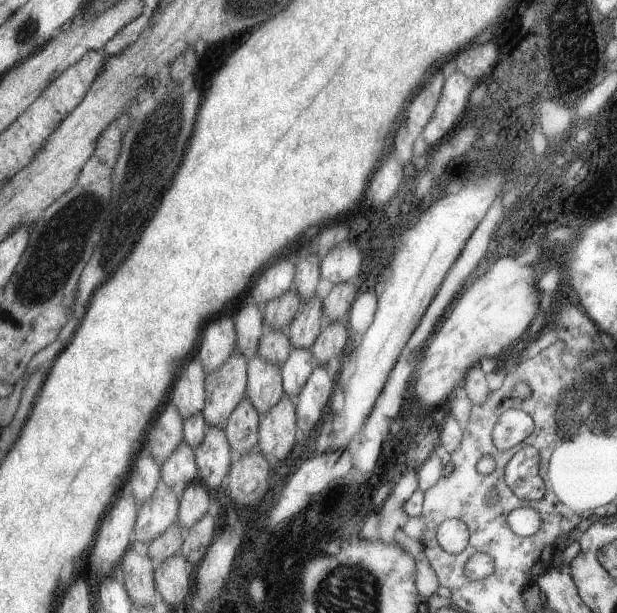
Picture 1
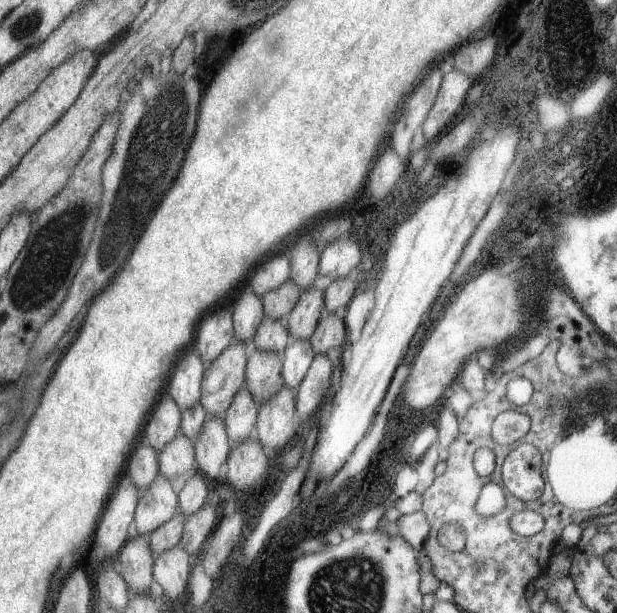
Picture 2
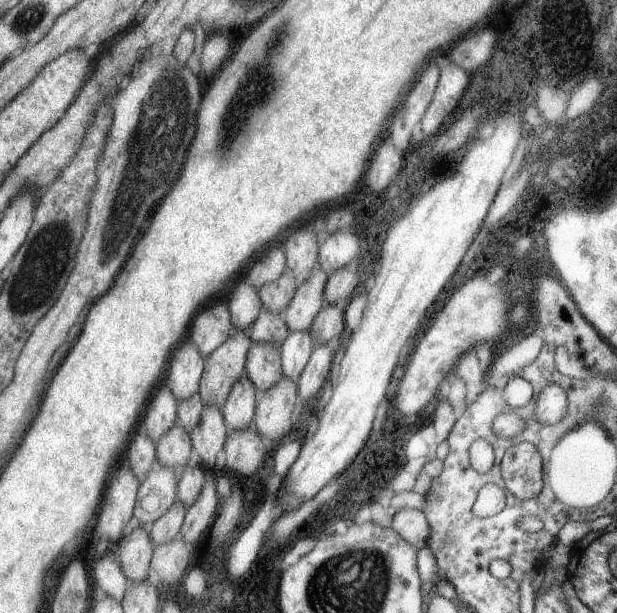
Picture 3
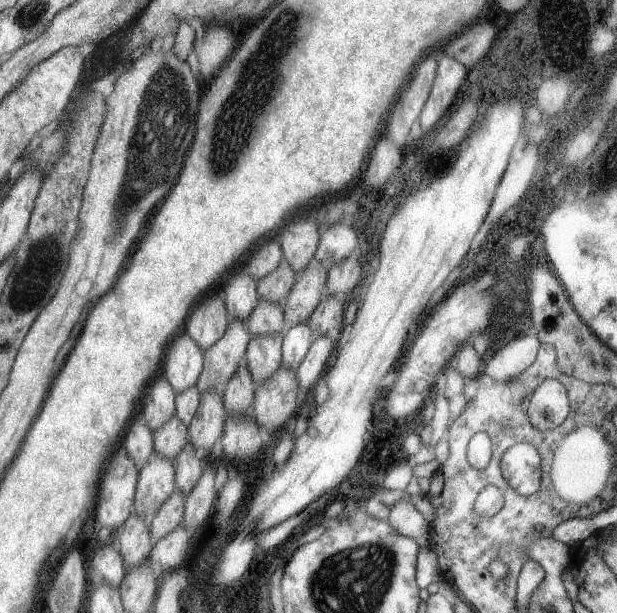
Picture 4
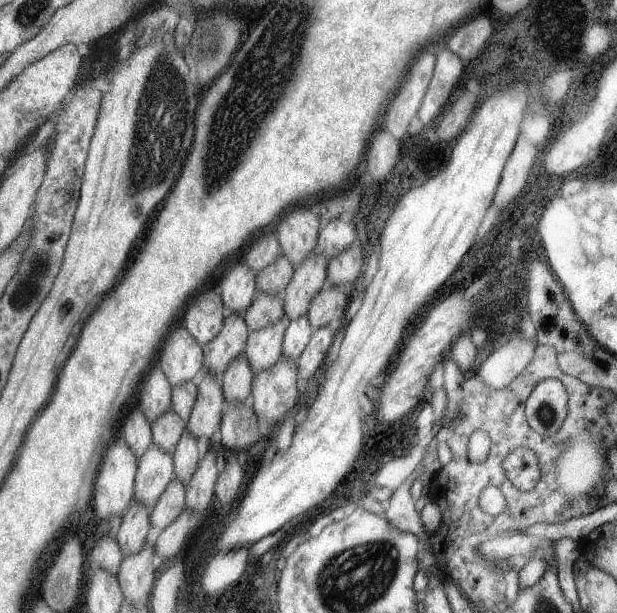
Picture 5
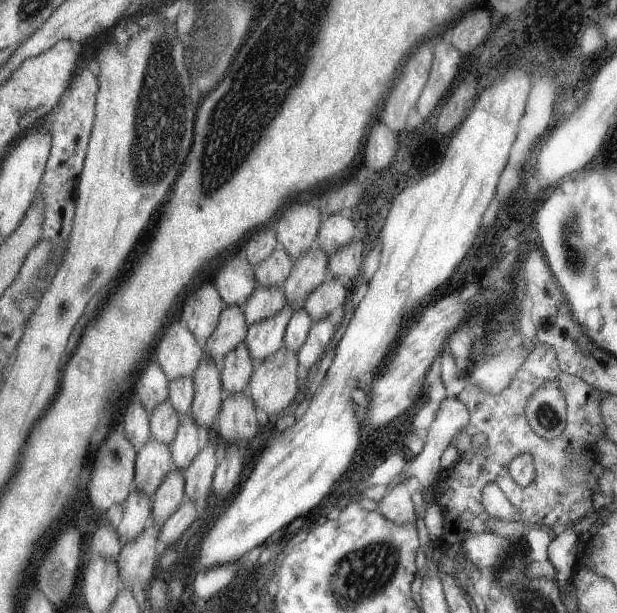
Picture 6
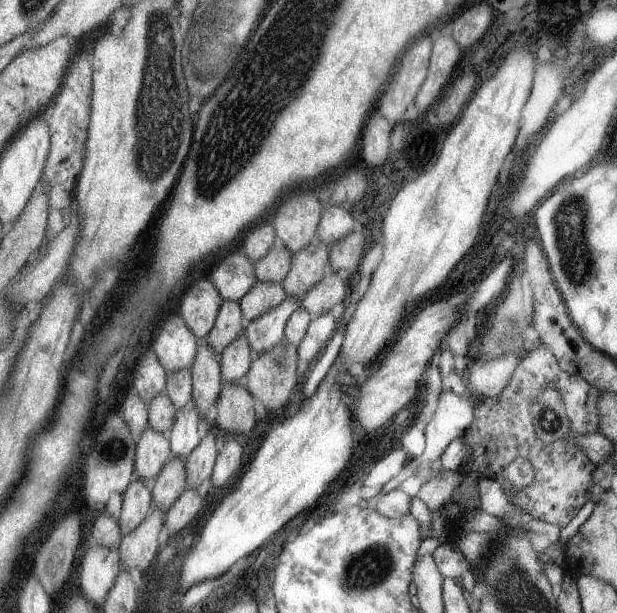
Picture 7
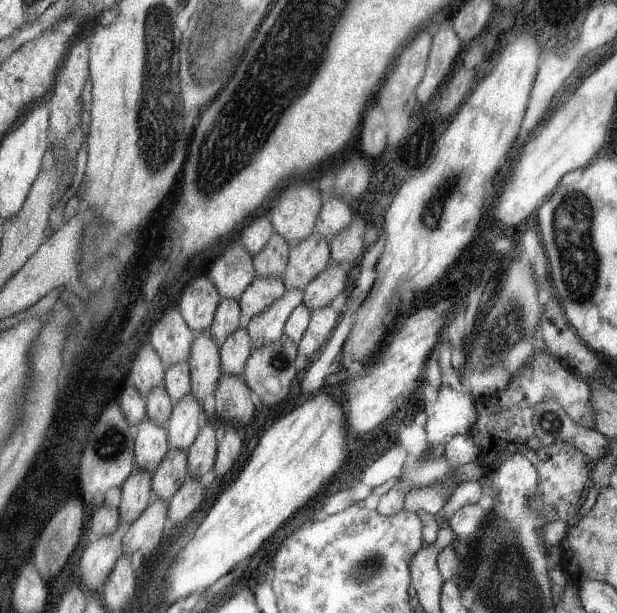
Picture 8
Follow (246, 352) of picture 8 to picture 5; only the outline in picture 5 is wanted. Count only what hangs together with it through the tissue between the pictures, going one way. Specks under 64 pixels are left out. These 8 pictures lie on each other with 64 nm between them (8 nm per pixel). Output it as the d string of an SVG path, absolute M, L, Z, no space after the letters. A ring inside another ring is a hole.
M244 354L231 360L225 374L219 379L227 403L249 402L253 376L249 361Z

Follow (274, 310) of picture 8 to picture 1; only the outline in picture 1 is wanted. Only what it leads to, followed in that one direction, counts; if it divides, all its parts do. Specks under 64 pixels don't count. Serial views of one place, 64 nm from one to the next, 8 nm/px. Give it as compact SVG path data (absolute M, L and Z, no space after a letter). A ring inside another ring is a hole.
M259 355L247 362L246 398L263 417L270 408L274 408L283 395L281 368L276 364L262 360Z

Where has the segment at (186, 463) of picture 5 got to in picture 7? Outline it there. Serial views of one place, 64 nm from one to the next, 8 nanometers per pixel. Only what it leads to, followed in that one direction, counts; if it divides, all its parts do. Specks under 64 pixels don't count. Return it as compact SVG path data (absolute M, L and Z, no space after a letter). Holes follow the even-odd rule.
M194 404L190 408L184 406L182 410L176 411L172 430L167 434L173 457L185 460L190 456L190 452L198 448L200 444L198 424L200 416Z

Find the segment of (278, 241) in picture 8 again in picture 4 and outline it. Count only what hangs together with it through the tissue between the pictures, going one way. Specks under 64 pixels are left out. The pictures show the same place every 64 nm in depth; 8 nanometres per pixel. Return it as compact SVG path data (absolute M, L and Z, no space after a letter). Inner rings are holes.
M285 260L282 264L257 282L257 293L262 300L270 301L270 304L283 305L286 296L293 290L297 280L297 273Z

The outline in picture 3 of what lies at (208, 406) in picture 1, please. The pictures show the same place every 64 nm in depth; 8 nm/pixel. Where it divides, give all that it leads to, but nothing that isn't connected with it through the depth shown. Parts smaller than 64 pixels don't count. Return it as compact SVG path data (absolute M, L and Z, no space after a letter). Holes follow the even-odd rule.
M235 329L230 340L204 357L198 392L204 404L216 404L218 408L226 404L230 390L245 375L247 354L252 343L245 330Z

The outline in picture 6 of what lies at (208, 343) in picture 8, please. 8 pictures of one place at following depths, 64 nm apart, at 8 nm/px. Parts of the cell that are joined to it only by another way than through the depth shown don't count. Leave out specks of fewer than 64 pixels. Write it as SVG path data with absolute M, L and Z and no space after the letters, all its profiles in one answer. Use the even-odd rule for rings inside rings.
M204 354L192 378L195 394L190 414L199 427L206 427L209 431L215 424L214 417L219 414L222 402L229 396L221 384L221 366Z

